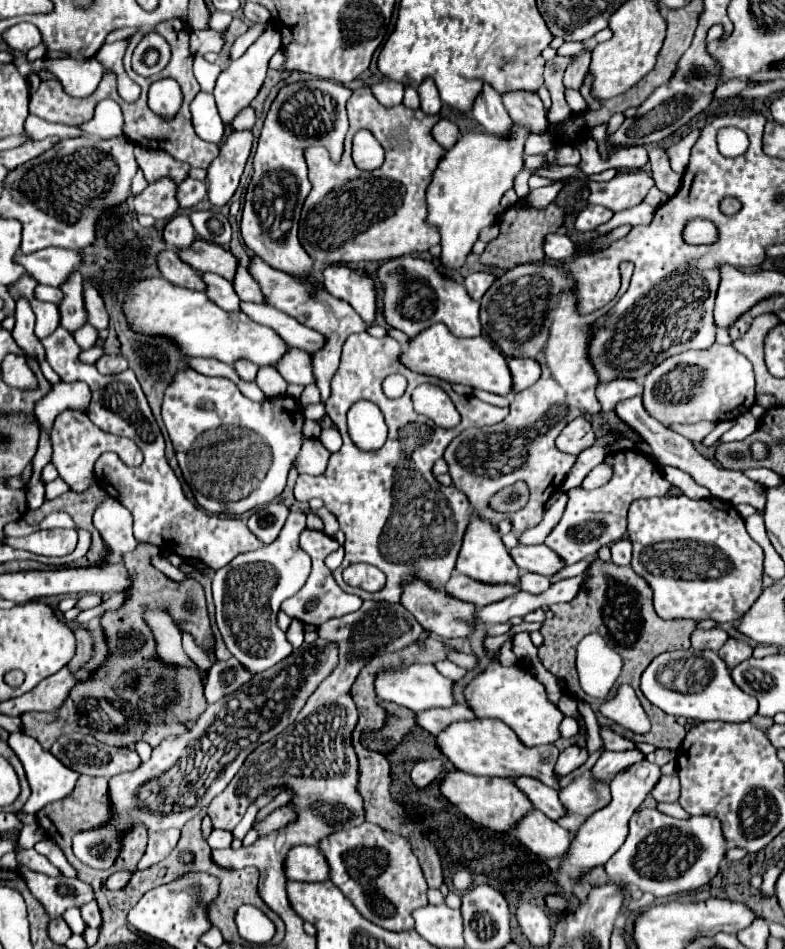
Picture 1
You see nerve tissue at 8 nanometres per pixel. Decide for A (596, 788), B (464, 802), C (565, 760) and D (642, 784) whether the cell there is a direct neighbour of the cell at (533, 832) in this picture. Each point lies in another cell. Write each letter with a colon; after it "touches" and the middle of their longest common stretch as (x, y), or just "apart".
A: touches (565, 827)
B: touches (522, 818)
C: apart
D: touches (569, 845)

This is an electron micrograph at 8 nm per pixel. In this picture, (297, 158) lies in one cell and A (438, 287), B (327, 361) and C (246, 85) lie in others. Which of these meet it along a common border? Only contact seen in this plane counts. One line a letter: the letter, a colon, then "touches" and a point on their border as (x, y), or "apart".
A: apart
B: touches (280, 270)
C: apart

